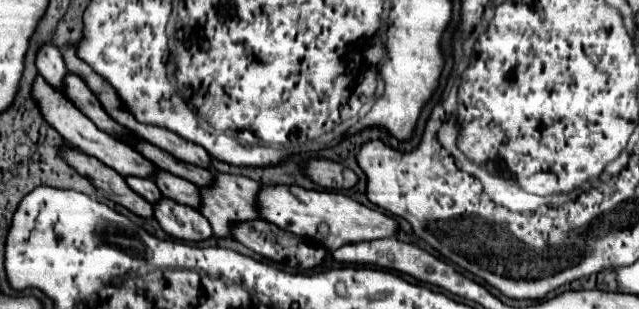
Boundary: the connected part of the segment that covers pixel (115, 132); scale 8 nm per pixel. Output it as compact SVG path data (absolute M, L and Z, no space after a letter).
M69 74L69 78L65 78L65 82L67 82L67 86L69 86L69 100L71 100L87 118L91 118L99 130L103 130L105 134L109 134L111 138L115 138L115 140L119 140L119 142L129 142L129 140L137 142L137 140L139 140L139 136L137 136L133 130L121 126L119 122L115 122L115 120L105 112L105 108L103 108L101 102L97 100L97 96L91 94L91 90L85 86L85 82L81 82L81 78L77 78L75 74Z

